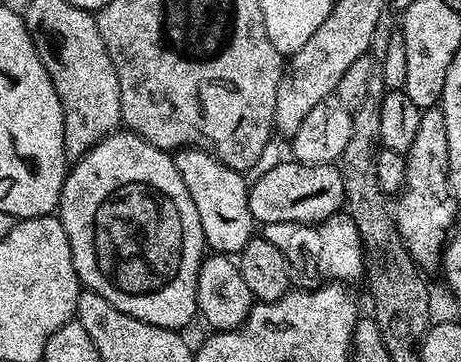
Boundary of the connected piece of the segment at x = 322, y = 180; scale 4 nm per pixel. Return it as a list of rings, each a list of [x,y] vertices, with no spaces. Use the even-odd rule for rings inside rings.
[[[282,160],[266,176],[255,179],[248,188],[248,203],[252,221],[269,226],[283,222],[297,222],[315,226],[332,214],[341,213],[344,206],[344,189],[339,165],[306,164],[295,160]]]

